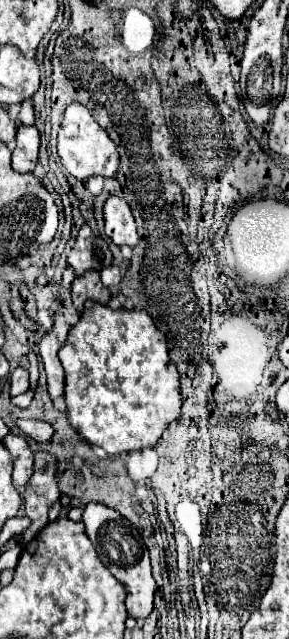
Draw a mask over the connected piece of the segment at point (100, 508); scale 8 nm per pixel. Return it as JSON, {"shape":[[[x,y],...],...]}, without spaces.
{"shape":[[[88,503],[84,509],[84,523],[90,541],[96,547],[98,557],[102,559],[104,567],[124,585],[126,589],[126,611],[134,619],[146,619],[152,613],[154,601],[154,579],[150,573],[150,559],[148,549],[138,533],[138,529],[124,519],[118,511],[106,507],[104,503]]]}

